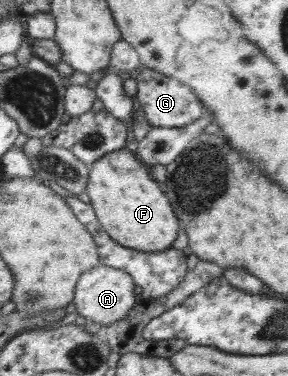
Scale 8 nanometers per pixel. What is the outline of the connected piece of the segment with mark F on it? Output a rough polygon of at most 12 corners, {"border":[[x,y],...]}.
{"border":[[132,145],[90,165],[87,194],[114,242],[178,236],[163,185]]}

